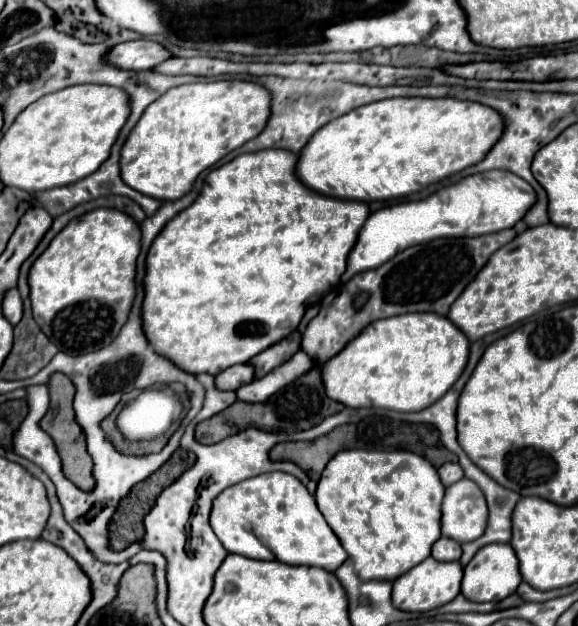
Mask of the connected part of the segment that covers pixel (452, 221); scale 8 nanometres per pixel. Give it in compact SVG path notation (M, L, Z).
M484 171L464 177L454 185L442 187L422 201L382 207L366 219L354 249L348 255L348 267L340 281L346 283L356 273L376 269L390 261L396 253L424 241L434 241L440 237L478 237L486 233L496 233L500 229L510 229L516 221L524 217L534 201L534 189L526 181L518 179L514 173Z

